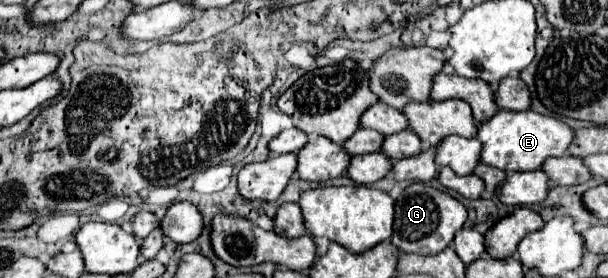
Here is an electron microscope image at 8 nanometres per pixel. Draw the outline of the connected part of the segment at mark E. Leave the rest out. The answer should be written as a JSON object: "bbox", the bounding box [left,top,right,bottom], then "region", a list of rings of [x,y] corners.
{"bbox":[477,110,573,172],"region":[[[499,110],[491,120],[477,124],[477,136],[481,144],[481,164],[499,168],[503,172],[529,172],[539,170],[543,160],[551,156],[567,154],[573,140],[573,130],[553,116],[543,116],[537,112],[507,112]]]}

